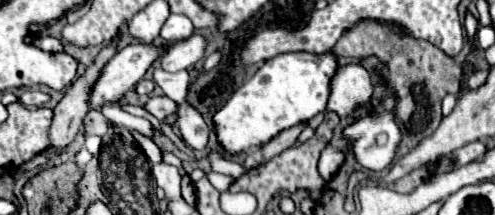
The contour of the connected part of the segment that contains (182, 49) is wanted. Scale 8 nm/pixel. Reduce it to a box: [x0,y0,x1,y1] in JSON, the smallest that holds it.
[160,34,208,72]

